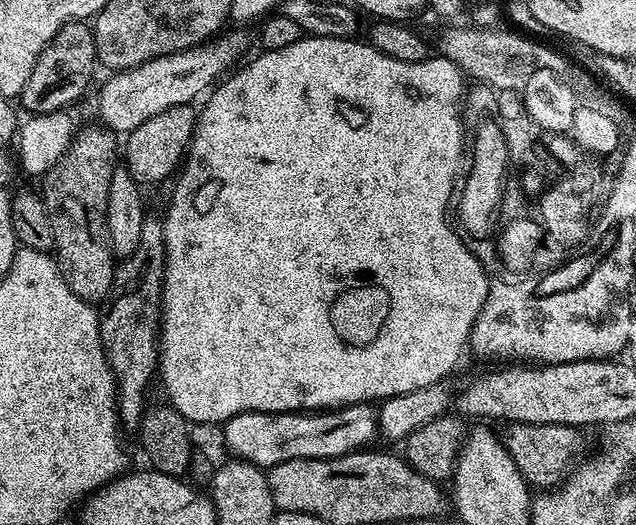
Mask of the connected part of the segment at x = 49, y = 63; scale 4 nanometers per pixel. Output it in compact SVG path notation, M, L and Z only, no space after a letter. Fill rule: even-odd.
M84 21L64 23L62 29L58 29L58 33L54 33L54 37L42 49L34 65L34 73L30 73L19 93L19 102L24 102L25 109L33 116L71 108L87 93L96 67L96 42L91 26Z

